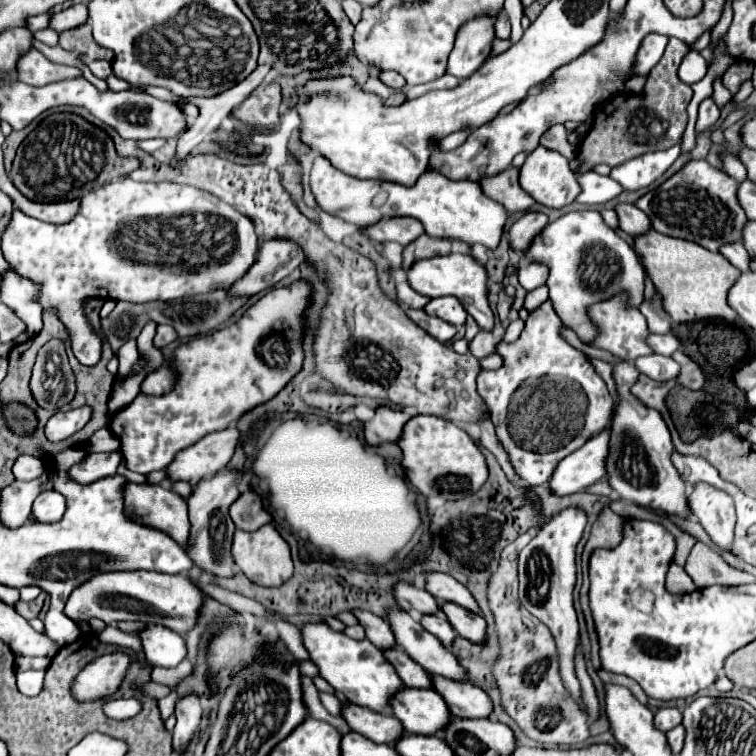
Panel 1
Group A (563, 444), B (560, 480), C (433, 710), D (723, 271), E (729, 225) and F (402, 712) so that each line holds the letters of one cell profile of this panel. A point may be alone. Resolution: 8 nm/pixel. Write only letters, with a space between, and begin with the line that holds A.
A
B
C F
D
E

